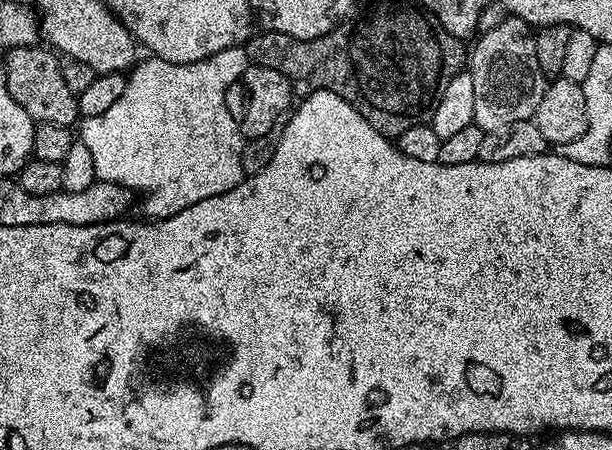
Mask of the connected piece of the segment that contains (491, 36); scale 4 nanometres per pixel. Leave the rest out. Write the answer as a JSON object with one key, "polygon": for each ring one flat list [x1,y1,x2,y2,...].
{"polygon":[[506,16,501,24,482,33,472,43,471,73,475,80,473,120,479,129,494,130,507,124,528,122,539,108,539,100,543,100,547,85,547,75,543,68,539,68,539,56,535,56,536,39,534,27,521,18]]}

